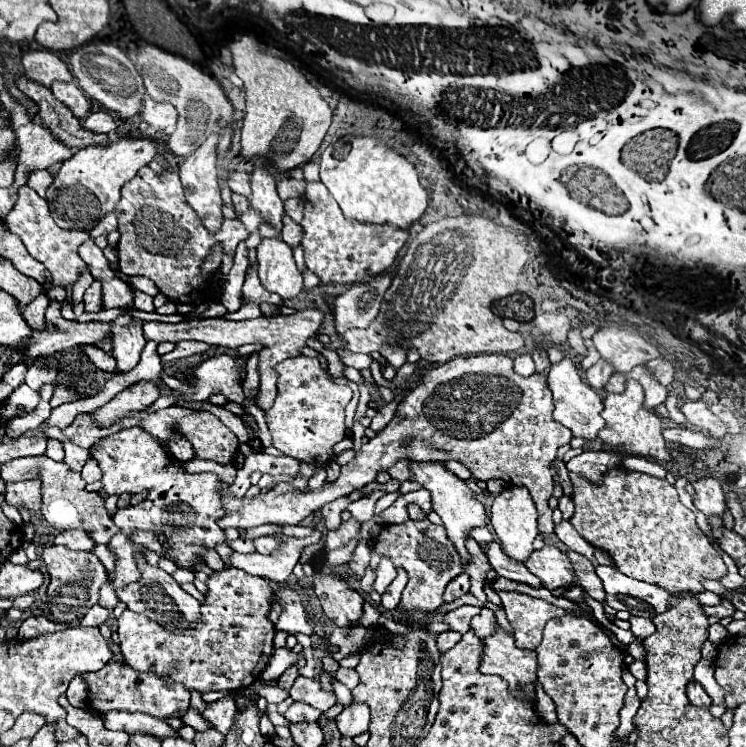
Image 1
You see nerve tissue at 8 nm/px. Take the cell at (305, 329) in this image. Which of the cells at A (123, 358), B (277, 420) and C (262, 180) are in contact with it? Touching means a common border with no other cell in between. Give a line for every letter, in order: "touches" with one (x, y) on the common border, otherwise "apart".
A: touches (142, 331)
B: touches (277, 378)
C: apart

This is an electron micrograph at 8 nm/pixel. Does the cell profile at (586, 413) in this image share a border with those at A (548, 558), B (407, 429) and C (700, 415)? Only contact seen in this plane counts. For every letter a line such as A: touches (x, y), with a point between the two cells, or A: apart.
A: apart
B: touches (553, 409)
C: apart

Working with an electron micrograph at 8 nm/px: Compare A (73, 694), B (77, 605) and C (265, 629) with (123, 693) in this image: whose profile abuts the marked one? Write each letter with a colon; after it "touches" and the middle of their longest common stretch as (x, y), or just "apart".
A: touches (87, 688)
B: apart
C: touches (156, 675)

